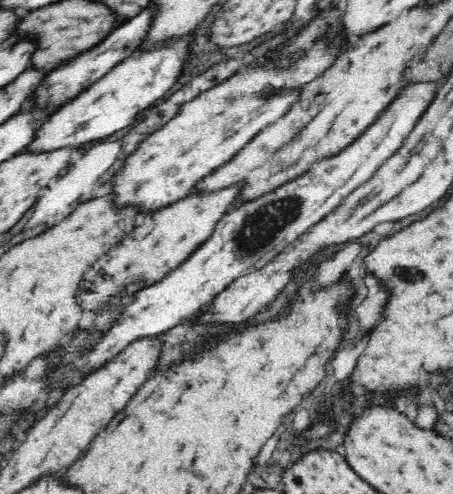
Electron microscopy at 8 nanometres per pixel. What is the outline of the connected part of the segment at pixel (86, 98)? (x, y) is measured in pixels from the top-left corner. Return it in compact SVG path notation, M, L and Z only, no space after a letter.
M172 39L165 45L152 47L140 54L134 54L118 65L102 78L93 82L72 102L60 106L44 124L35 130L34 141L26 144L22 153L49 153L61 148L79 148L86 142L97 141L114 134L126 126L132 125L140 110L149 108L151 104L162 98L176 78L182 72L190 50L190 39Z

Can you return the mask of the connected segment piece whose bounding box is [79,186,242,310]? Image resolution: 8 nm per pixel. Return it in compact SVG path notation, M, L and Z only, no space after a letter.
M230 186L216 192L192 194L164 208L144 212L142 225L135 226L130 234L126 234L120 243L86 272L79 294L81 307L84 310L98 310L112 300L110 295L126 290L132 280L145 280L147 287L170 274L212 236L217 222L228 213L228 208L232 208L232 202L240 190L242 186Z

